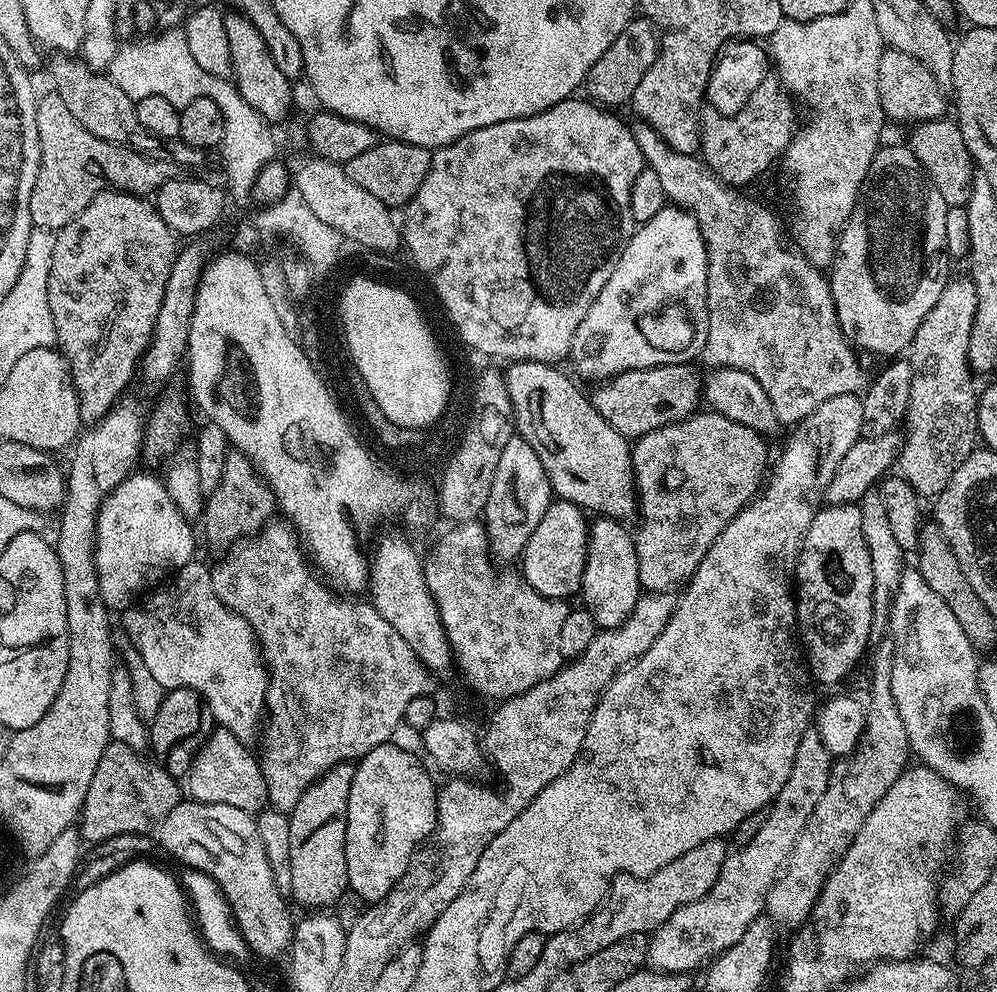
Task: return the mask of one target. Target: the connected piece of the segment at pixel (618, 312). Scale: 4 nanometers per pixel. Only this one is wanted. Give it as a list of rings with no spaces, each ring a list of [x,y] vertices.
[[[679,206],[658,210],[650,222],[633,231],[614,266],[614,274],[610,274],[598,298],[594,298],[590,310],[586,310],[586,318],[582,318],[578,330],[574,330],[570,364],[576,367],[575,375],[585,376],[591,382],[603,382],[626,370],[695,361],[695,356],[708,347],[707,277],[706,246],[692,213]]]

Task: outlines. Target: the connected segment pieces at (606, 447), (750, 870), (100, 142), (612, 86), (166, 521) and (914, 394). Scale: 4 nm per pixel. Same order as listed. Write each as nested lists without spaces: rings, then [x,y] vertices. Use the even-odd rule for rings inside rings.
[[[533,360],[507,365],[504,377],[506,390],[510,390],[515,431],[534,446],[538,462],[542,462],[542,470],[546,470],[546,478],[559,499],[569,500],[589,513],[628,522],[638,512],[630,441],[594,410],[586,392],[575,384],[577,381],[560,370],[555,364]]]
[[[809,726],[798,742],[798,750],[794,750],[790,778],[786,778],[786,786],[782,786],[764,812],[758,834],[754,834],[750,842],[729,851],[714,886],[710,886],[710,890],[702,894],[698,902],[690,902],[674,910],[674,914],[670,914],[670,918],[666,918],[666,922],[651,933],[647,963],[655,971],[692,974],[699,964],[707,965],[727,948],[734,946],[734,942],[746,934],[755,920],[765,915],[770,890],[787,864],[798,834],[802,834],[810,814],[814,814],[818,798],[822,798],[826,792],[833,763],[834,757],[828,751],[826,742],[822,742],[819,728]]]
[[[48,90],[37,99],[36,121],[40,165],[34,178],[34,190],[30,190],[30,218],[33,225],[48,227],[51,232],[65,228],[100,192],[111,189],[148,198],[178,175],[178,165],[170,158],[147,156],[90,134],[90,130],[70,114],[66,102],[62,102],[54,90]]]
[[[634,18],[626,26],[626,30],[622,30],[622,34],[618,34],[618,38],[610,42],[606,54],[602,54],[602,58],[598,58],[594,66],[590,66],[586,81],[586,89],[588,88],[589,92],[587,95],[601,106],[627,105],[632,99],[634,90],[638,90],[638,82],[642,82],[646,70],[654,66],[654,58],[659,50],[656,25],[647,18]]]
[[[137,470],[105,498],[96,519],[96,569],[98,590],[109,610],[115,604],[131,608],[168,571],[179,571],[194,559],[196,536],[188,524],[189,517],[176,511],[159,475]]]
[[[967,275],[949,279],[948,284],[934,302],[934,310],[926,314],[922,326],[914,334],[911,344],[906,349],[908,365],[912,367],[910,378],[910,398],[908,412],[902,421],[902,443],[898,457],[898,475],[915,490],[921,498],[939,497],[940,491],[950,482],[954,470],[966,459],[978,444],[976,431],[977,389],[972,389],[974,373],[968,366],[968,347],[970,330],[974,326],[976,309],[976,291],[974,282]]]

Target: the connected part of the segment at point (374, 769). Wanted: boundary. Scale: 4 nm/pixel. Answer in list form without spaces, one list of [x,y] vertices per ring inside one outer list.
[[[389,742],[382,746],[374,746],[374,750],[370,750],[365,756],[360,757],[354,770],[354,782],[350,782],[350,806],[346,814],[346,874],[348,875],[348,886],[351,895],[361,896],[364,902],[375,902],[386,898],[386,894],[390,894],[390,890],[398,882],[398,878],[402,878],[402,874],[406,874],[406,866],[410,862],[410,858],[416,852],[416,849],[428,839],[430,833],[436,829],[436,794],[437,785],[432,785],[432,776],[424,769],[424,764],[412,752],[407,752],[404,748],[399,748],[396,742]]]

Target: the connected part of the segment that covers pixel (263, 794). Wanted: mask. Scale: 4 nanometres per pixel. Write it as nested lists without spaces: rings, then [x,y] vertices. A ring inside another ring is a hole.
[[[217,727],[215,731],[207,733],[200,751],[188,768],[187,795],[198,802],[218,802],[222,806],[238,806],[238,810],[259,813],[268,804],[268,791],[257,753],[252,753],[248,749],[251,747],[234,734],[230,734],[230,730]]]

